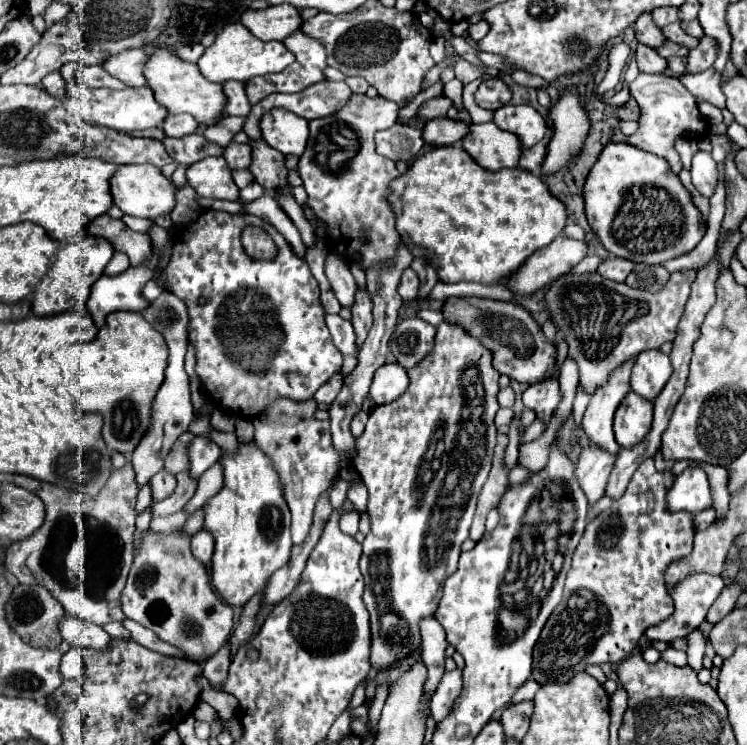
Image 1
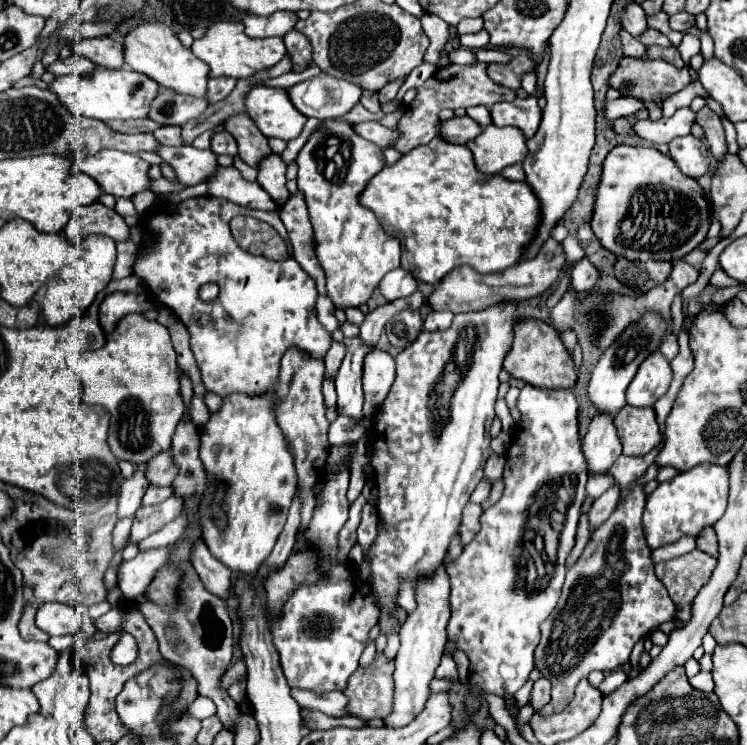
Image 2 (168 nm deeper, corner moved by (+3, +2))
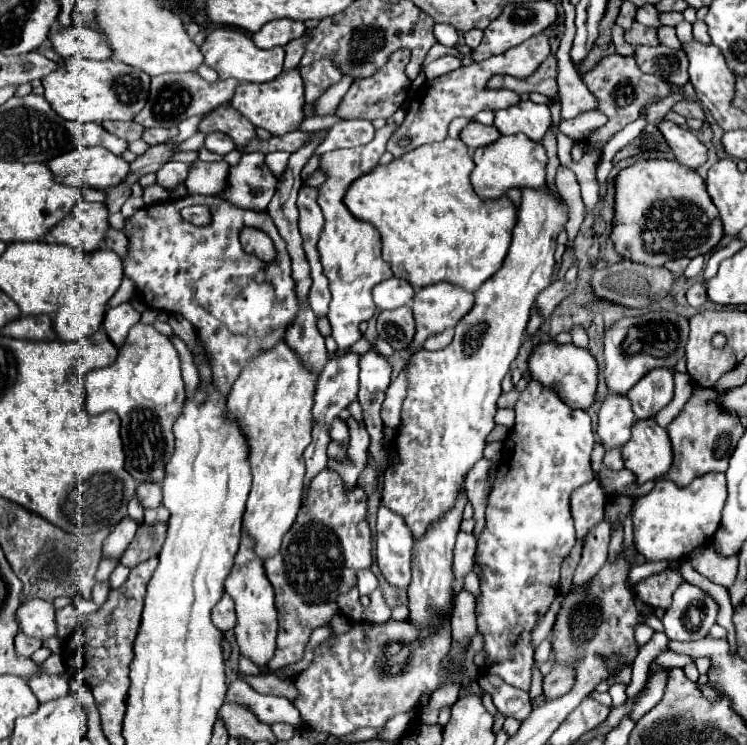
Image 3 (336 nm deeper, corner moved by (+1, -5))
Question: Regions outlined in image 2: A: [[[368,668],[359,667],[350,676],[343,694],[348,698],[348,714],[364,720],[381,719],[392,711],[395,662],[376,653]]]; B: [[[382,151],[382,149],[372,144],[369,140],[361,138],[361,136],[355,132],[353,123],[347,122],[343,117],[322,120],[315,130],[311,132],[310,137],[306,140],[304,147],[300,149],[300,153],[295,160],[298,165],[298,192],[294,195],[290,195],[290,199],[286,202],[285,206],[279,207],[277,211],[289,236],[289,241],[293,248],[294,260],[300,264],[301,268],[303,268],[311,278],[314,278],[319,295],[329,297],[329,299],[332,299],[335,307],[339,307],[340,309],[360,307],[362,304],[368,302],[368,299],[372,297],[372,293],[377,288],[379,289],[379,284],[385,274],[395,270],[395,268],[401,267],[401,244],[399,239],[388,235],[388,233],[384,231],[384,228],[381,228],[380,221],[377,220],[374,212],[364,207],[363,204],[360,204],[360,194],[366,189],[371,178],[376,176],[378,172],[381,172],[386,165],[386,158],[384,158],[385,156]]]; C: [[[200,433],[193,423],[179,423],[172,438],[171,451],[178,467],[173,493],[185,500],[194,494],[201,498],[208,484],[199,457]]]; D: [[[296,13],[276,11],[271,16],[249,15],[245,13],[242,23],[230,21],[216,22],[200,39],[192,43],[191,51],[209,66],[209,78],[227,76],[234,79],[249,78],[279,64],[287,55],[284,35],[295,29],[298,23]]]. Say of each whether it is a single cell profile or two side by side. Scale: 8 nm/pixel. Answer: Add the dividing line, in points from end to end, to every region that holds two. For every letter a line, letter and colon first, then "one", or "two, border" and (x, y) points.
A: one
B: two, border (298, 190), (305, 202), (313, 232), (314, 253), (324, 274), (324, 285), (328, 296)
C: one
D: two, border (242, 22), (244, 32), (250, 37), (279, 36), (282, 38)

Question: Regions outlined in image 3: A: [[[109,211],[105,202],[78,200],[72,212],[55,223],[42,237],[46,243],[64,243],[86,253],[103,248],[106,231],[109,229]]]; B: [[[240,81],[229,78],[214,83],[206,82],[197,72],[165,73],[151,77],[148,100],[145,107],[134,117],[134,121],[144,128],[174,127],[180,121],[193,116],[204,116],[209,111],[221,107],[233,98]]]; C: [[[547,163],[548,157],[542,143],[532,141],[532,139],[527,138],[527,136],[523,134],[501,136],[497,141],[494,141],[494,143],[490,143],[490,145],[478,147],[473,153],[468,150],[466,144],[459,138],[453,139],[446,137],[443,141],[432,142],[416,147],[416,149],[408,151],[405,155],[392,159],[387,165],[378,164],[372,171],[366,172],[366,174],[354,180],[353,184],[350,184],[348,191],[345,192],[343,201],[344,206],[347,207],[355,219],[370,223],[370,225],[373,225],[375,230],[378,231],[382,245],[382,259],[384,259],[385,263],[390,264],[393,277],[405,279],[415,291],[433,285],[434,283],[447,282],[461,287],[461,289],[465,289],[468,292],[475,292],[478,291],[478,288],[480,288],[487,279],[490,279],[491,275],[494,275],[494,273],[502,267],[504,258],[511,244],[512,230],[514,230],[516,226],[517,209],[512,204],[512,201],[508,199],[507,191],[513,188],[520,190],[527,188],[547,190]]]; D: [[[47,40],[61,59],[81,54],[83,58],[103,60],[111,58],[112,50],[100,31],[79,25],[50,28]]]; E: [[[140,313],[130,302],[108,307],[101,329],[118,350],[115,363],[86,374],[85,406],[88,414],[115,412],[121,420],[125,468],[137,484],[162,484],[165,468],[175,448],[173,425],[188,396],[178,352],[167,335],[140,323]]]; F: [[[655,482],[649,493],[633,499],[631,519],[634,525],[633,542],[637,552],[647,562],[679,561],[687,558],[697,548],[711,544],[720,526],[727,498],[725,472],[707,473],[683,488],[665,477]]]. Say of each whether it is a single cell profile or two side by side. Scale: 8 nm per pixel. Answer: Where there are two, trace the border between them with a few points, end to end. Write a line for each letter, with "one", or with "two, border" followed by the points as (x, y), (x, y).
A: one
B: one
C: two, border (472, 153), (474, 166), (469, 176), (473, 189), (484, 199), (506, 196)
D: one
E: two, border (139, 322), (128, 331), (120, 348)
F: one

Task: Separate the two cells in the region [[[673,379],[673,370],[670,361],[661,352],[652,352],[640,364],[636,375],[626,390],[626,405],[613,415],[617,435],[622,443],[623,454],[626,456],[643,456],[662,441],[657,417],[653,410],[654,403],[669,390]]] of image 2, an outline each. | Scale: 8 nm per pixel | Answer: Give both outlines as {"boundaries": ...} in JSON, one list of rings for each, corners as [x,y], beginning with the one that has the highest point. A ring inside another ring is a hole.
{"boundaries":[[[[652,352],[628,385],[626,403],[632,407],[654,407],[654,403],[668,392],[672,379],[670,361],[661,352]]],[[[630,404],[613,415],[617,435],[626,456],[643,456],[662,441],[653,407],[632,407]]]]}

